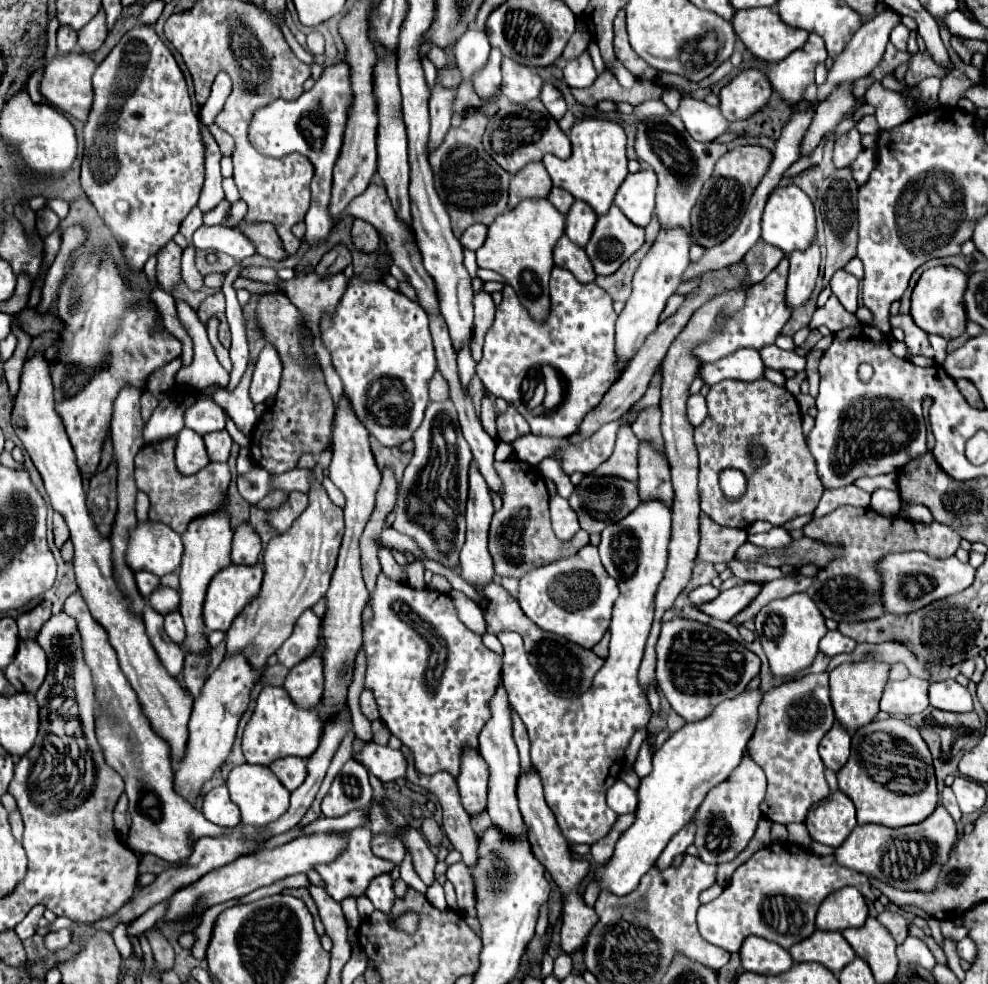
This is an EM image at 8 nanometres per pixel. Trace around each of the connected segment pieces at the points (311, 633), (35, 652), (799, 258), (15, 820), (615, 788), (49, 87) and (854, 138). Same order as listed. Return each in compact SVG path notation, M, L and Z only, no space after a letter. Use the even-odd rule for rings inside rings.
M312 609L304 611L300 615L300 619L296 621L292 635L276 651L278 661L284 667L292 669L296 663L300 663L304 659L304 655L310 655L318 643L320 625L322 625L322 621L316 617L316 613Z
M20 641L16 657L4 673L16 691L36 693L48 673L48 657L36 641Z
M816 243L806 251L790 253L790 277L786 287L786 307L790 309L790 313L794 313L810 299L818 279L818 265L820 249Z
M18 811L10 813L10 825L12 825L12 833L14 833L14 839L18 843L22 843L22 833L24 833L24 823L22 823L22 817Z
M618 779L618 783L614 783L608 789L606 801L608 801L608 807L616 813L634 813L636 805L638 805L636 791L630 789L622 779Z
M68 53L68 55L56 55L44 69L44 79L40 83L40 93L46 97L46 101L50 105L54 105L56 109L70 113L72 117L86 121L88 119L88 111L92 109L92 99L94 99L94 91L92 91L92 75L96 71L96 61L90 59L84 53Z
M850 129L846 135L838 137L834 143L834 165L840 167L850 167L854 163L854 159L864 151L862 147L862 135L858 133L858 129Z

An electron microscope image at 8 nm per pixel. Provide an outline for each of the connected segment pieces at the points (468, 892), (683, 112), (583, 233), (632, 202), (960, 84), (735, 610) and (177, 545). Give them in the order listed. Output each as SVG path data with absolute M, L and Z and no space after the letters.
M458 861L458 863L454 863L454 865L448 867L446 877L448 877L448 881L452 881L452 885L456 889L458 907L466 915L470 915L470 917L476 915L476 909L474 909L474 881L468 875L468 867L462 861Z
M684 97L676 113L696 141L712 141L728 129L728 121L718 107L712 107L706 101L698 101L694 97Z
M576 201L566 215L566 237L580 247L586 247L596 223L596 213L588 203Z
M644 169L624 179L622 187L616 193L614 203L632 223L646 227L654 213L656 191L658 191L656 173L652 169Z
M958 69L948 73L942 79L942 89L940 89L940 103L942 105L956 105L960 97L964 95L966 89L972 87L972 81Z
M742 583L728 591L720 591L720 595L716 599L698 605L698 609L702 613L706 613L708 617L714 617L720 621L730 621L758 595L760 587L762 585L758 585L758 583Z
M138 523L130 533L128 565L134 571L152 571L156 575L172 573L180 567L184 555L182 539L164 523Z

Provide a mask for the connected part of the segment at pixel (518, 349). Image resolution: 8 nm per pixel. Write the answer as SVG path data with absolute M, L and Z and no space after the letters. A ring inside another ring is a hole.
M554 267L550 275L550 301L552 301L552 311L546 321L546 325L536 323L528 311L520 305L516 299L516 293L512 287L504 285L504 299L496 309L496 319L490 331L486 333L486 343L484 343L484 357L478 363L478 377L482 379L484 387L502 399L506 399L528 423L534 435L546 435L546 437L568 437L576 433L580 421L584 415L596 407L602 399L602 395L610 389L610 383L618 377L616 371L616 357L614 357L614 323L616 323L616 313L612 309L612 299L608 293L602 291L596 283L582 285L574 279L574 275L562 267ZM544 367L554 367L558 373L560 385L562 385L562 397L560 403L554 409L544 409L544 395L546 395L546 385L544 385Z

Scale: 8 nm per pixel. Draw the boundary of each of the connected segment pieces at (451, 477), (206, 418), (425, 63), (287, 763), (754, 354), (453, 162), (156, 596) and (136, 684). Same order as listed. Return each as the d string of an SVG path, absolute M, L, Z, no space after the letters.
M430 403L422 425L412 439L416 449L404 471L392 527L412 537L428 559L438 561L448 569L456 569L466 531L464 507L468 499L468 467L472 463L472 453L462 437L454 403Z
M210 385L210 387L202 389L200 393L196 393L194 403L184 413L184 427L196 431L198 435L206 435L216 429L224 429L224 425L226 425L224 411L212 399L212 393L216 393L218 389L220 389L218 385Z
M426 56L423 57L421 63L424 69L424 75L426 77L426 82L428 83L428 88L430 89L430 91L432 91L436 77L437 77L437 70Z
M300 757L278 759L276 763L270 765L270 769L288 791L294 791L296 787L300 787L306 779L306 763Z
M738 349L736 353L716 361L704 363L700 375L704 383L714 385L722 379L736 379L736 381L756 381L764 379L766 365L756 349Z
M472 111L462 117L458 127L450 127L444 143L430 153L430 165L434 171L436 191L448 209L452 221L452 233L456 239L462 237L464 229L474 223L490 225L500 213L506 211L508 203L508 173L484 151L482 135L490 117L482 111Z
M158 587L156 591L152 591L150 595L150 607L154 611L158 611L160 615L168 615L172 611L178 611L180 607L180 595L174 589L168 587Z
M36 351L32 357L24 361L22 373L20 373L20 389L16 393L14 407L12 407L12 427L16 435L20 437L24 449L28 451L34 467L42 475L44 487L46 487L46 493L50 497L54 511L62 513L62 517L68 523L70 539L74 543L74 571L76 571L78 589L84 601L88 603L92 617L108 631L110 643L118 653L120 667L124 675L128 677L130 685L134 687L134 691L138 693L144 715L150 719L154 731L170 743L172 759L178 761L184 755L184 747L188 739L186 725L192 713L194 699L190 693L182 689L182 685L174 677L166 673L154 647L150 645L142 619L134 617L128 611L128 599L116 589L116 583L112 577L112 545L108 539L100 537L100 533L96 531L88 515L80 469L76 467L74 451L64 431L62 419L54 411L50 365L52 363L44 357L44 351Z

